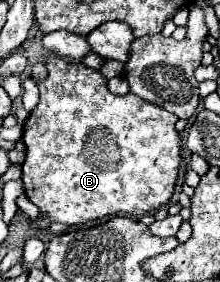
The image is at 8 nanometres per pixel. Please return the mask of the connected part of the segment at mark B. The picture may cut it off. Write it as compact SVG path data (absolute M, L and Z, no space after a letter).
M49 58L45 66L47 78L35 80L41 100L23 126L27 156L23 162L23 186L27 198L41 212L37 220L29 220L31 228L47 230L51 222L77 226L99 220L105 222L115 216L141 218L165 206L175 192L181 166L181 138L175 130L179 118L155 104L143 102L133 92L125 96L111 94L107 78L99 70L63 58Z

